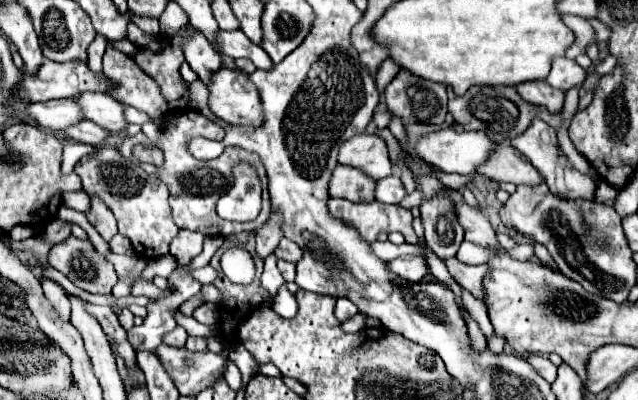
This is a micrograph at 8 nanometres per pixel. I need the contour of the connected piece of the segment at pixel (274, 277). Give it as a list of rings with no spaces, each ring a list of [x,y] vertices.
[[[275,254],[267,256],[267,260],[265,260],[265,270],[263,270],[263,276],[261,276],[261,286],[263,286],[265,290],[269,290],[271,302],[273,302],[273,298],[275,298],[277,290],[285,284],[285,280],[283,280],[283,276],[281,276],[281,272],[279,272],[279,268],[277,268],[275,262],[277,262]]]

